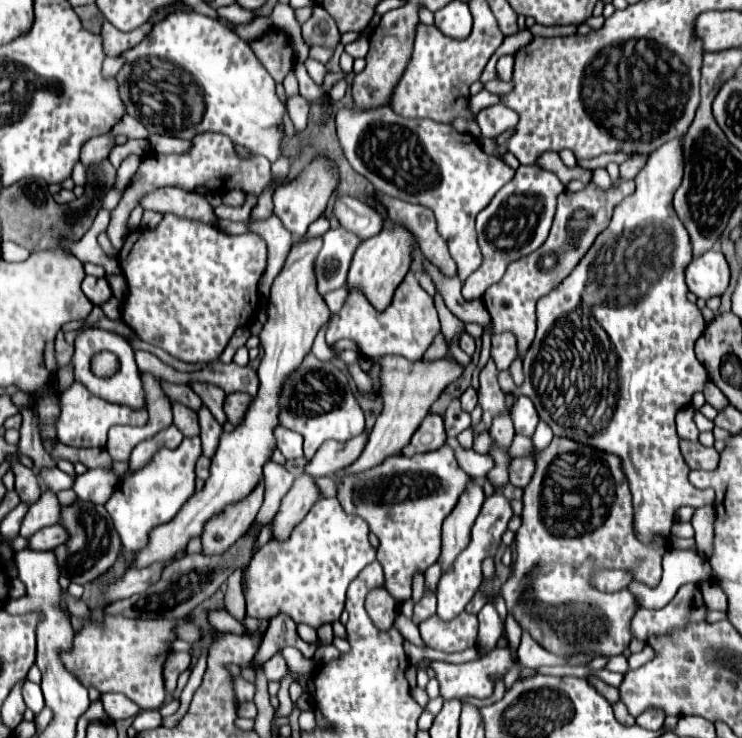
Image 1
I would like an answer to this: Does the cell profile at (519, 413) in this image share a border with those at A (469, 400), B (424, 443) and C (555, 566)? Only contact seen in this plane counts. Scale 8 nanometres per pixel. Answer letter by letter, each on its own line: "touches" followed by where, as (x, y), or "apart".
A: apart
B: apart
C: touches (524, 435)

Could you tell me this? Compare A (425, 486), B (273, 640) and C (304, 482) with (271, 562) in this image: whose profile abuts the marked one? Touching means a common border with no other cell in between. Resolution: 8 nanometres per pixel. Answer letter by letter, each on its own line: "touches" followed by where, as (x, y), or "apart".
A: touches (353, 514)
B: touches (284, 614)
C: touches (297, 524)

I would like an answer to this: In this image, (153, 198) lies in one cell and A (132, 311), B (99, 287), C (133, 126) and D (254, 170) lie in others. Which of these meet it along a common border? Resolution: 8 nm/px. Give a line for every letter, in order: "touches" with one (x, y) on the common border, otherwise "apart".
A: touches (189, 218)
B: apart
C: apart
D: touches (163, 188)

